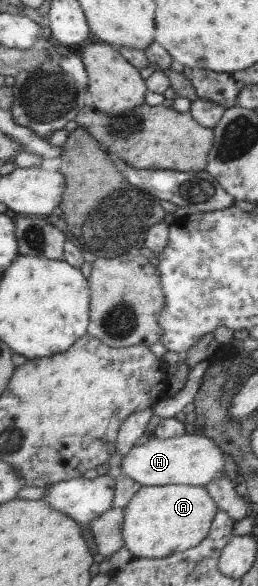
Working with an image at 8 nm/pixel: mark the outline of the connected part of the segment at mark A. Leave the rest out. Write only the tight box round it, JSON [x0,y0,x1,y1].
[122,486,218,558]

